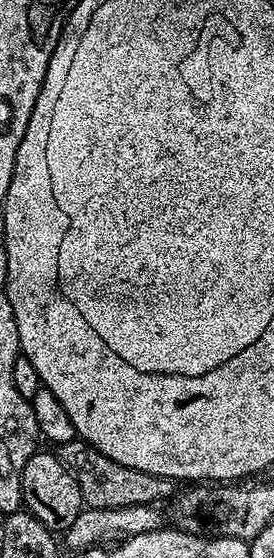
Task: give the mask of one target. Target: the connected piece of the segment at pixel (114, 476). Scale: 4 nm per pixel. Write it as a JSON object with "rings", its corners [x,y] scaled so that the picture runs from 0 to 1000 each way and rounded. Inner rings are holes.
{"rings":[[[285,787],[212,799],[208,817],[223,832],[281,858],[281,873],[303,889],[303,903],[325,912],[383,909],[456,909],[529,901],[580,905],[635,892],[646,882],[642,864],[620,855],[544,851],[544,844],[500,844],[485,837],[456,837],[456,830],[423,830],[398,815],[369,815],[318,790]]]}

